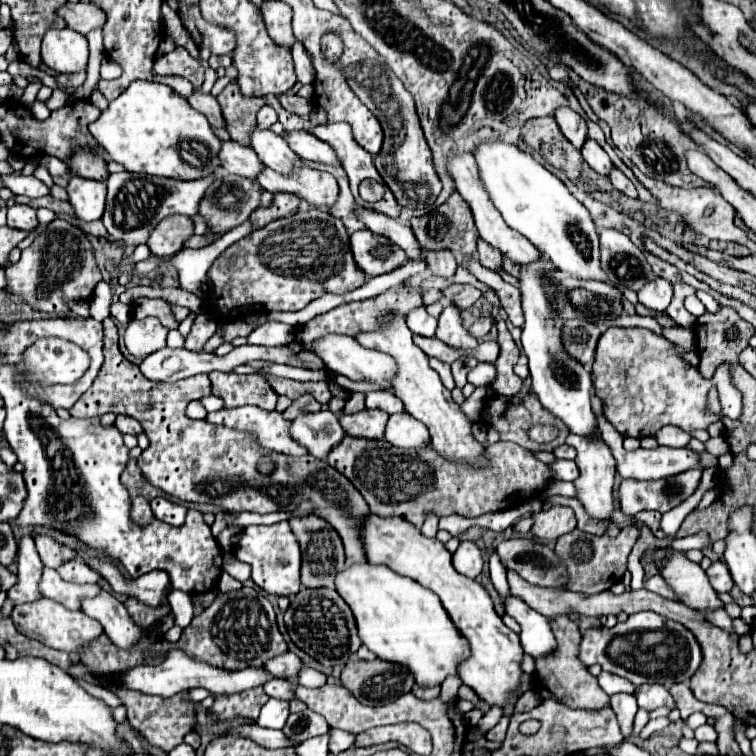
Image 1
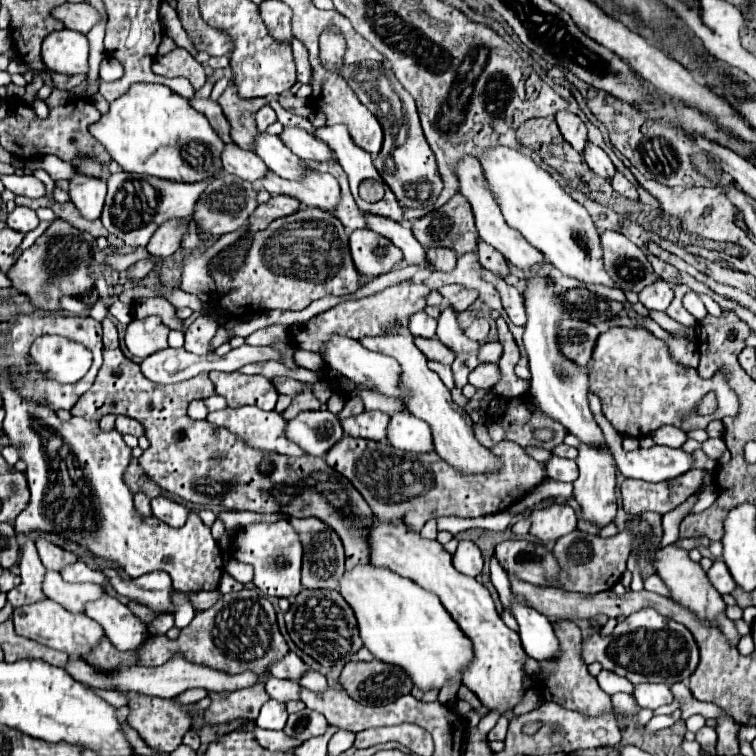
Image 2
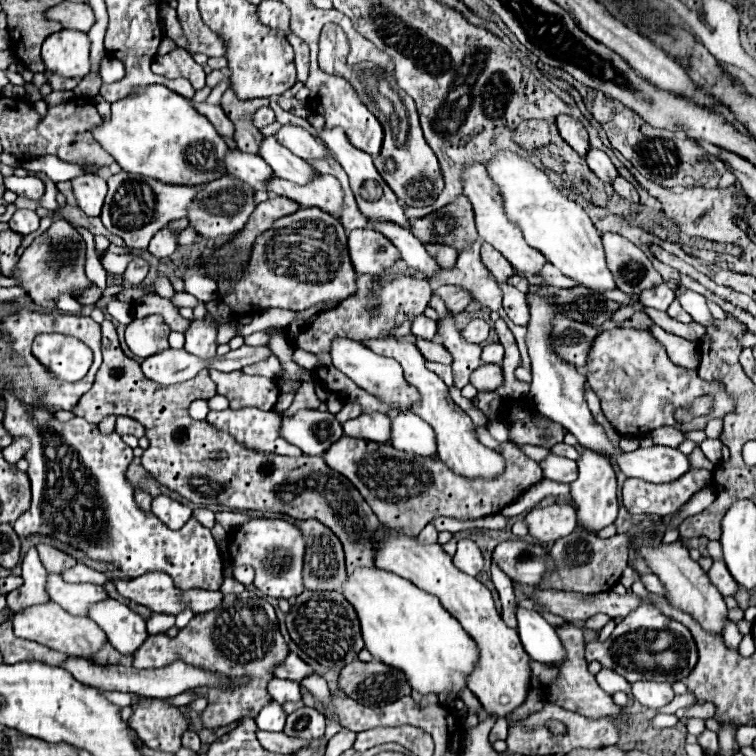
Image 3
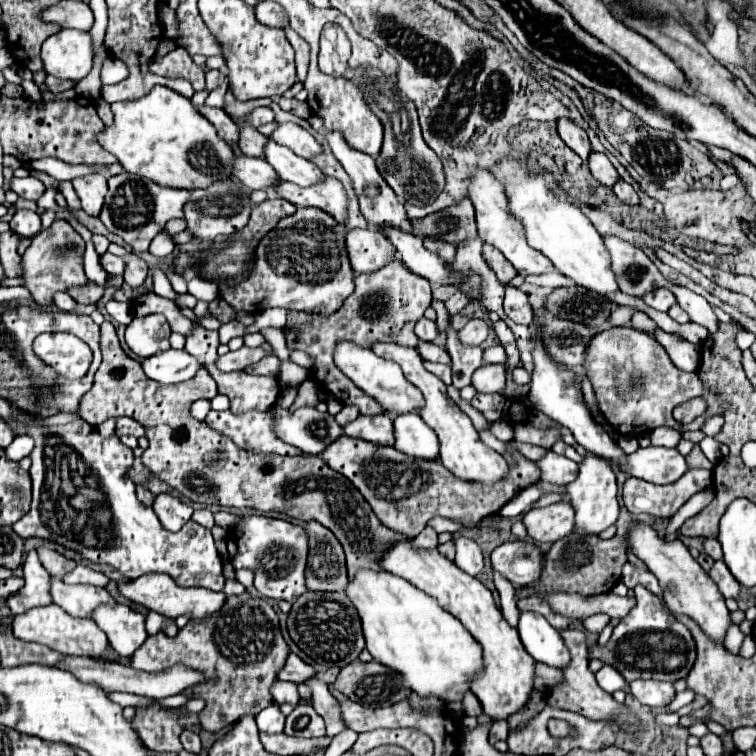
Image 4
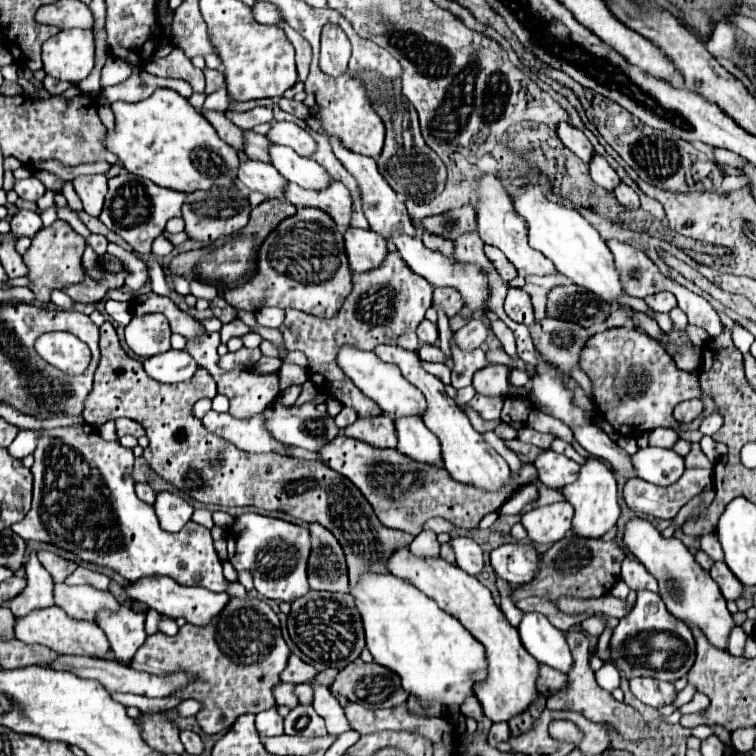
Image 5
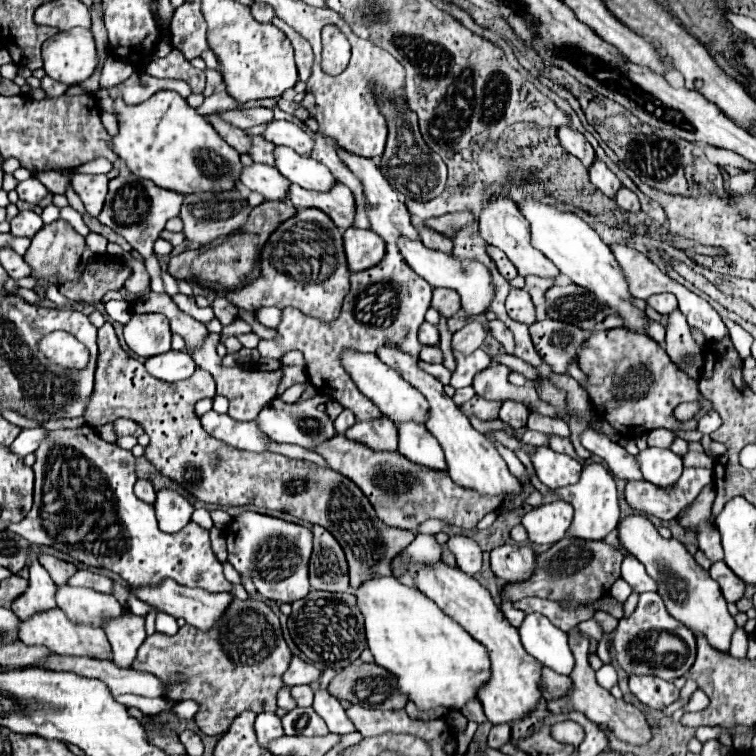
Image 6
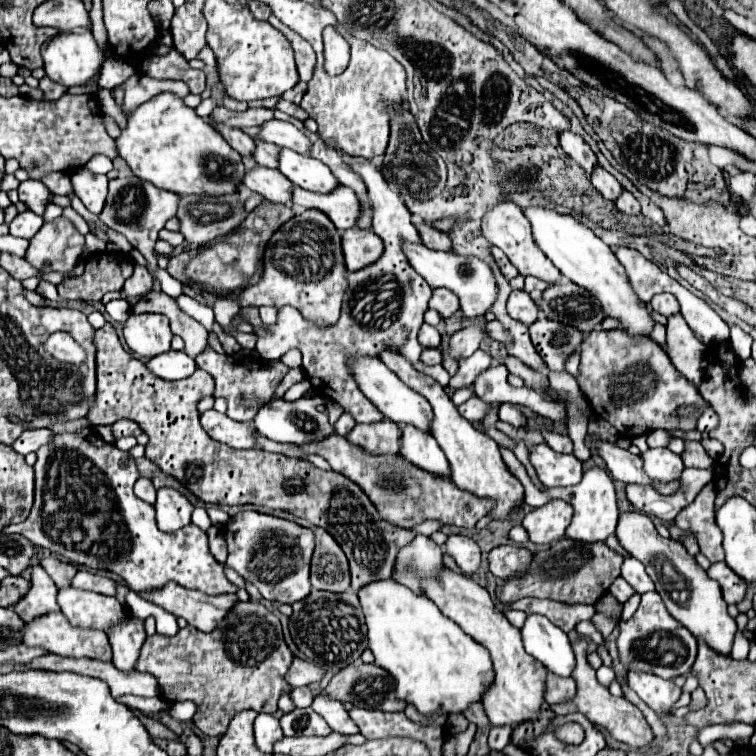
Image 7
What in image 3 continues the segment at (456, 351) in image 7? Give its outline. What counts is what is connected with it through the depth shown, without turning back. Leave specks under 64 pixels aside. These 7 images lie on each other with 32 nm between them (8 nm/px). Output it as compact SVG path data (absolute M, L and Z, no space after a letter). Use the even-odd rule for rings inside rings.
M474 318L474 320L462 330L462 336L464 336L468 342L480 344L480 342L486 340L486 336L488 336L488 322L482 320L482 318Z

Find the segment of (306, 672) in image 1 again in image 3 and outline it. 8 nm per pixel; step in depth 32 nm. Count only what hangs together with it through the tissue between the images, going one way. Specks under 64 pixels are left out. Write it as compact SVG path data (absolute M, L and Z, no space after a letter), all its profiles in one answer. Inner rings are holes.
M316 672L310 674L310 676L306 676L306 678L300 682L300 686L304 686L306 690L310 690L320 702L328 698L328 684L326 684L326 680L324 680L320 674L316 674Z

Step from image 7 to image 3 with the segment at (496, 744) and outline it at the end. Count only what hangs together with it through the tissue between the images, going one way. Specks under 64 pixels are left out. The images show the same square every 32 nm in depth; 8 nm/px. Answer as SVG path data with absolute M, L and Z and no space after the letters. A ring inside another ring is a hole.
M498 718L492 732L490 732L490 742L496 742L496 740L506 740L506 734L508 734L508 720L506 718Z

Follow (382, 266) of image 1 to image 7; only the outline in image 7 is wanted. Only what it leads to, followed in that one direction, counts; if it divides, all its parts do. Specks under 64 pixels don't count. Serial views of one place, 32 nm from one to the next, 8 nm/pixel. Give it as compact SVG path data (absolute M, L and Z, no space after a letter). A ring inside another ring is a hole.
M352 228L342 234L342 248L348 272L356 272L374 264L374 260L378 260L384 252L382 238L360 228Z

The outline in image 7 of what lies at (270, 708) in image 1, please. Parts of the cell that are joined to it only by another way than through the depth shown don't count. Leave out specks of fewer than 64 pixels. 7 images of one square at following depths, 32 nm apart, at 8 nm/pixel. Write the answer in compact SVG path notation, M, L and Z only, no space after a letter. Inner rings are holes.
M264 712L258 714L254 722L254 736L256 736L256 746L264 754L272 754L272 744L284 736L280 728L280 720L274 718L272 714L264 714Z

